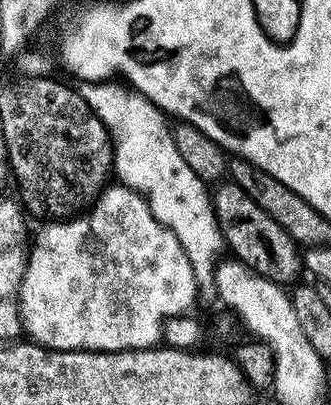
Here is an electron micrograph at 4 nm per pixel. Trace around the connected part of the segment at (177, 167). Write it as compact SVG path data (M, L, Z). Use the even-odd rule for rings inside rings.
M116 80L93 82L85 85L82 93L92 111L98 116L98 120L102 120L104 126L108 127L114 151L112 164L115 177L120 177L117 179L123 185L147 197L148 207L152 215L166 229L174 232L178 244L182 244L182 248L190 260L190 268L194 272L197 283L201 287L211 287L214 282L218 259L221 257L221 255L219 256L220 250L225 249L224 237L220 235L220 225L216 223L216 213L212 211L209 187L196 175L194 168L190 168L190 164L186 164L186 160L182 160L170 126L168 130L167 121L169 119L165 117L160 107L154 105L147 96L137 94L135 90Z

